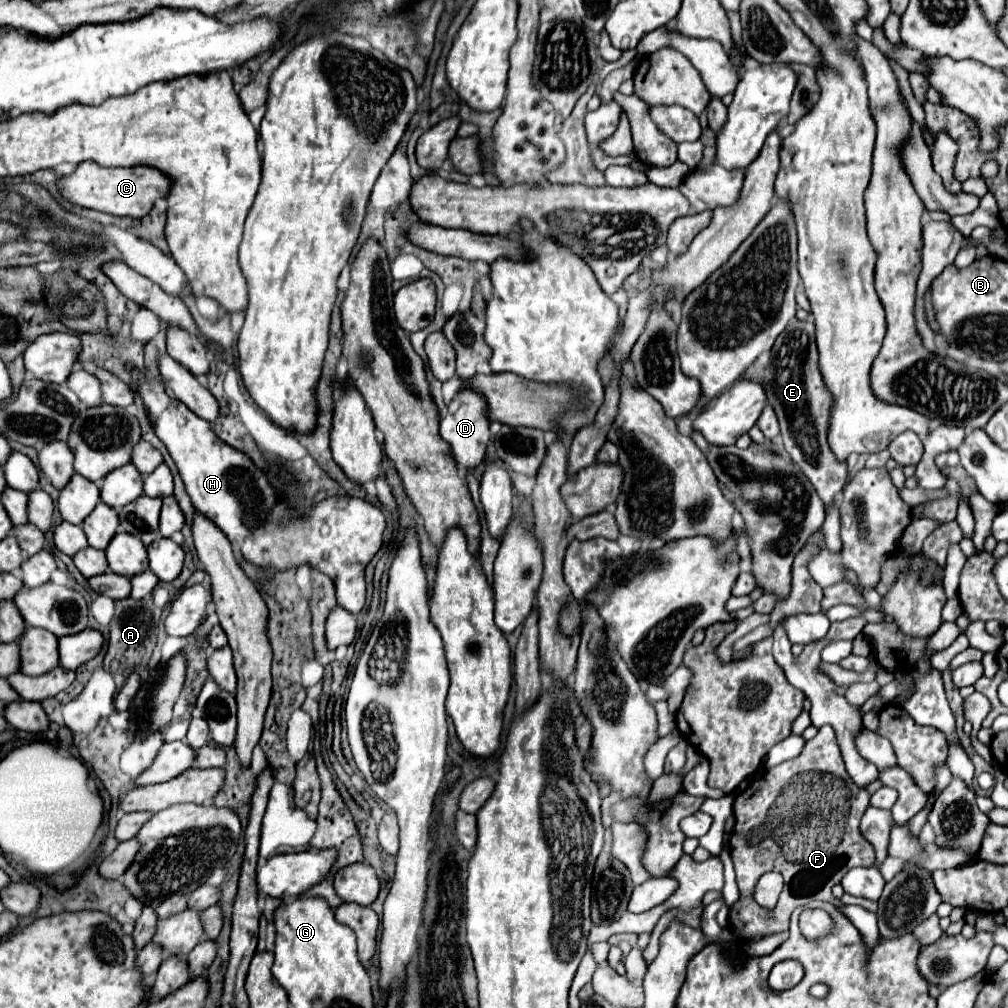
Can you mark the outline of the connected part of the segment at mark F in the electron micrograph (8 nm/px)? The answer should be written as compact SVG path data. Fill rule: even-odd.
M822 726L818 734L806 742L800 756L770 768L764 774L764 778L754 780L746 790L742 790L734 798L736 826L730 838L730 854L734 860L736 882L740 888L740 902L730 907L728 928L736 934L740 942L788 930L792 910L798 906L808 906L814 900L828 900L832 904L842 904L832 896L832 886L838 884L850 868L874 864L874 848L870 846L868 840L862 838L858 830L860 818L864 816L868 804L870 804L870 794L854 786L852 778L848 776L836 742L836 734L830 726ZM768 870L778 870L786 882L777 905L771 912L766 912L752 900L754 884Z

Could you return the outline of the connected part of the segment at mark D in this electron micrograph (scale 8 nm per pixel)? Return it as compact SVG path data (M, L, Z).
M462 388L456 392L456 396L452 398L450 406L448 406L448 414L442 418L440 422L440 436L442 440L446 440L452 446L452 454L454 460L458 462L458 466L462 470L474 468L484 460L484 452L486 452L486 444L490 440L490 418L486 412L486 398L476 392L474 388Z

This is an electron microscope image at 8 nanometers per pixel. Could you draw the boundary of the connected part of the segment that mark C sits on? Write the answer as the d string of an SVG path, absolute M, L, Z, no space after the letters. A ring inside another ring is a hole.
M82 162L78 170L70 176L64 176L60 180L60 190L64 198L78 206L94 208L98 212L108 212L114 216L130 216L130 218L142 218L146 216L156 198L166 198L170 194L172 180L150 166L130 166L130 168L106 168L96 162Z

